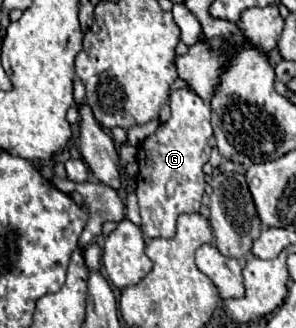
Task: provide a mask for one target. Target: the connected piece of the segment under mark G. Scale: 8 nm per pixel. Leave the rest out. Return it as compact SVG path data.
M173 90L169 96L171 104L171 118L167 122L161 122L157 132L147 136L137 152L137 164L139 164L139 176L135 194L139 198L141 208L141 232L145 238L173 238L175 236L175 220L183 212L197 212L201 208L201 198L205 192L205 174L203 166L209 162L211 146L207 144L213 136L211 130L211 108L191 90Z

